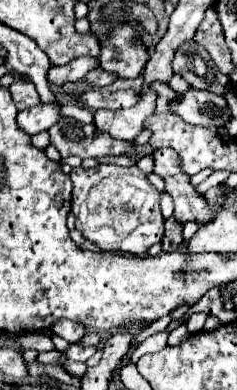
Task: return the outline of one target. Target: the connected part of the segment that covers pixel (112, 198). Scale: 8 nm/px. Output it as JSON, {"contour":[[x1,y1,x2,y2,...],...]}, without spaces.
{"contour":[[101,164,101,166,89,168,89,170,79,166,69,174,69,178,73,182,71,210,77,216,77,230,83,234,83,238,91,240,101,250,127,252,127,254,135,254,135,256,145,256,149,246,153,246,161,240,165,220,159,212,159,192,137,166,123,168,123,166,115,166,115,164,107,164,107,166]]}

